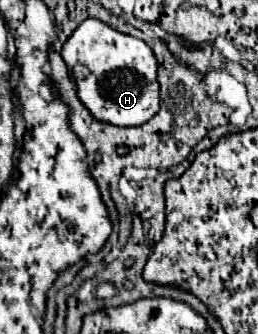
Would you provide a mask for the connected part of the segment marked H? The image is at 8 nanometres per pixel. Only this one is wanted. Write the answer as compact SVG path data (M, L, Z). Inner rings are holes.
M86 19L64 43L62 59L68 67L82 63L90 69L90 73L84 79L76 81L76 85L80 101L90 109L96 119L120 127L136 127L158 113L158 61L152 49L142 39L120 33L100 19Z

